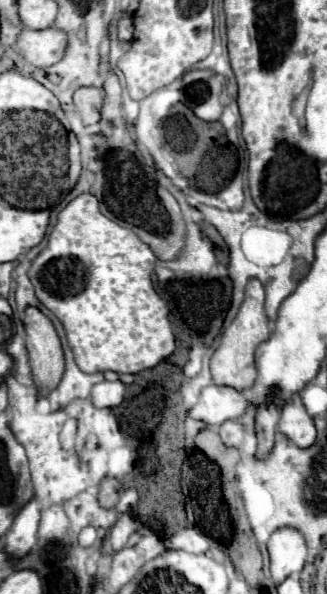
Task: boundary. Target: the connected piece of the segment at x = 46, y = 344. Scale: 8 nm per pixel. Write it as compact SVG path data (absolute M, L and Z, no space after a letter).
M34 306L24 310L26 350L36 386L54 388L64 374L64 354L54 324Z

